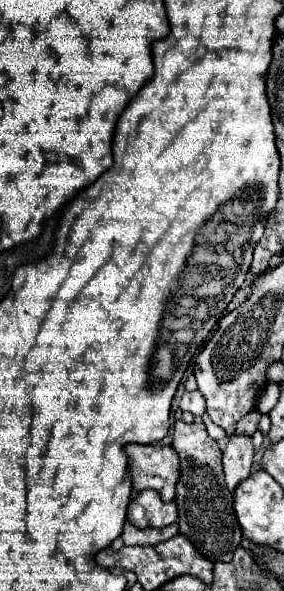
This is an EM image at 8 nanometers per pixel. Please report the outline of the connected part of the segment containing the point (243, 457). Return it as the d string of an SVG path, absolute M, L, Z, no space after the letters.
M232 435L222 453L222 469L230 493L234 493L242 479L250 477L252 459L254 459L252 439L246 435Z

